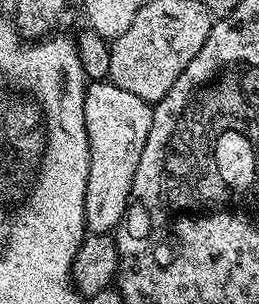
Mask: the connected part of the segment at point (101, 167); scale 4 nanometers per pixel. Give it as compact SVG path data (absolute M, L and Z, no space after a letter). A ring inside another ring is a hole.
M93 82L86 87L83 98L83 118L89 139L89 173L85 195L85 227L90 233L112 233L129 205L129 195L135 182L135 170L139 170L139 158L143 158L143 146L147 146L147 134L151 134L154 105L148 100L131 94L111 82Z

